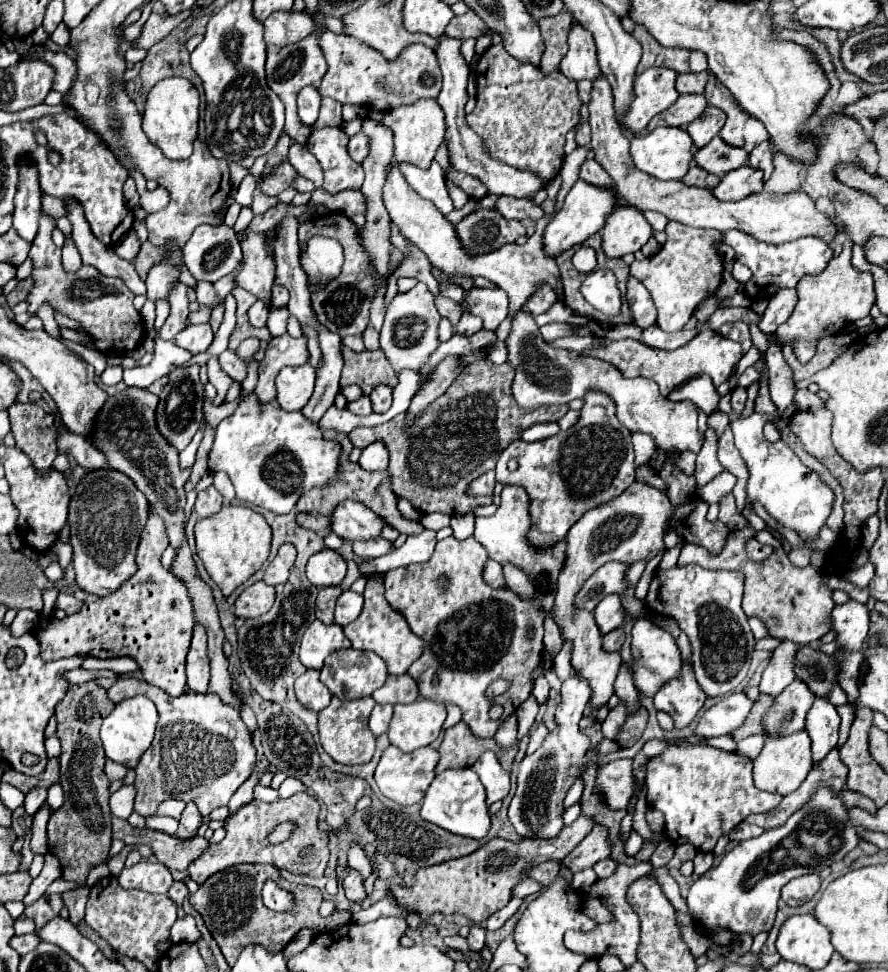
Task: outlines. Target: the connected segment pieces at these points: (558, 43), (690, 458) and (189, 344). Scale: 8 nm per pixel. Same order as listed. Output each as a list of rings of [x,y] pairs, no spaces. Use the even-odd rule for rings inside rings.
[[[561,12],[557,16],[547,16],[545,20],[539,20],[539,28],[541,28],[541,36],[543,36],[543,56],[541,56],[541,70],[545,74],[553,72],[561,58],[567,52],[567,32],[573,24],[573,16],[569,16],[569,12]]]
[[[686,451],[682,453],[682,460],[678,467],[685,472],[687,475],[694,475],[696,467],[696,457],[697,455],[691,451]]]
[[[189,324],[185,330],[181,330],[175,336],[175,344],[193,352],[193,354],[205,352],[207,346],[211,344],[211,340],[213,340],[213,330],[209,324],[199,324],[199,326]]]

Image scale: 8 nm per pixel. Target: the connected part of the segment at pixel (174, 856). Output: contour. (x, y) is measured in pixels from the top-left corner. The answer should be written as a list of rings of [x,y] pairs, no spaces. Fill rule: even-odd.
[[[113,818],[113,838],[123,840],[125,844],[149,844],[155,858],[167,866],[169,870],[187,870],[187,866],[201,856],[201,852],[209,846],[203,836],[193,836],[189,840],[181,840],[177,836],[169,836],[165,832],[149,830],[149,828],[133,828],[129,822]]]

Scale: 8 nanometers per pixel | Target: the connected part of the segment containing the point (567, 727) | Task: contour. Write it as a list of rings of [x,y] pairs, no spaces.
[[[569,676],[561,684],[561,704],[555,710],[555,720],[559,722],[559,730],[551,732],[543,746],[535,750],[531,756],[525,756],[521,762],[519,778],[517,778],[517,792],[509,804],[509,820],[515,830],[523,838],[551,838],[557,836],[563,828],[563,798],[567,788],[573,782],[571,774],[581,774],[587,764],[583,764],[585,752],[589,750],[591,742],[585,734],[579,732],[579,720],[583,710],[589,702],[589,684],[581,680],[581,676]]]

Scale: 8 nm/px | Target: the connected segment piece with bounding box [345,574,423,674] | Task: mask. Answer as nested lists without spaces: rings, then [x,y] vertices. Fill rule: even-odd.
[[[383,574],[369,576],[365,592],[363,592],[363,596],[365,596],[363,612],[359,614],[357,620],[353,620],[349,626],[345,626],[345,636],[351,640],[353,648],[377,652],[387,662],[389,674],[405,674],[409,670],[409,666],[421,656],[423,640],[411,632],[405,616],[401,616],[395,608],[389,608],[389,602],[385,600],[383,590],[385,590]]]

